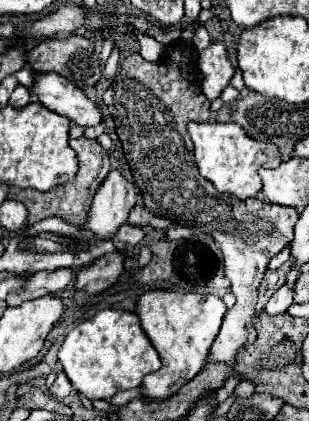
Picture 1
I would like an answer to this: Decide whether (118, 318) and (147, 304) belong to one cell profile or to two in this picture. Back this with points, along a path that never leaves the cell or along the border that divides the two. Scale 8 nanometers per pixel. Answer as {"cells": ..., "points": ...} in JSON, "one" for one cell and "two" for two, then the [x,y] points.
{"cells":"two","points":[[135,312],[139,317],[144,333],[146,333],[152,345],[156,348],[161,359],[160,369],[146,375],[139,388]]}

